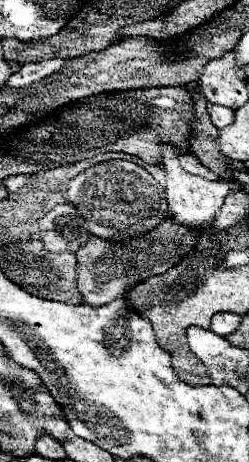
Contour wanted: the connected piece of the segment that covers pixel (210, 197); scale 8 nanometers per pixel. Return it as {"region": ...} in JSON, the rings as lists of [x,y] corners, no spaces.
{"region":[[[163,144],[161,148],[161,164],[159,164],[163,170],[165,170],[165,178],[167,178],[167,184],[165,184],[165,194],[167,194],[167,202],[169,202],[169,212],[171,216],[175,218],[175,222],[179,224],[189,224],[189,226],[205,226],[213,220],[217,208],[221,208],[225,196],[229,194],[231,190],[231,184],[225,182],[225,180],[205,180],[199,176],[193,176],[193,174],[187,174],[179,160],[177,160],[177,154],[175,154],[175,148],[171,144]]]}

